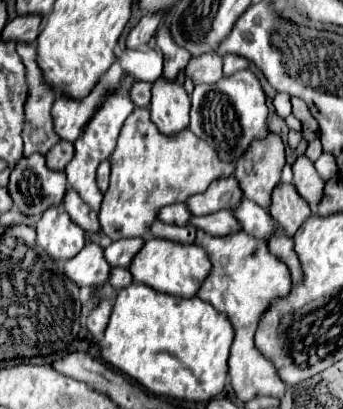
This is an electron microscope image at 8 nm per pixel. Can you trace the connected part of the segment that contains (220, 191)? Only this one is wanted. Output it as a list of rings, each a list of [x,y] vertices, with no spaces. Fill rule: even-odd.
[[[220,177],[212,185],[186,201],[194,215],[210,215],[220,209],[236,209],[242,201],[242,189],[234,177]]]

